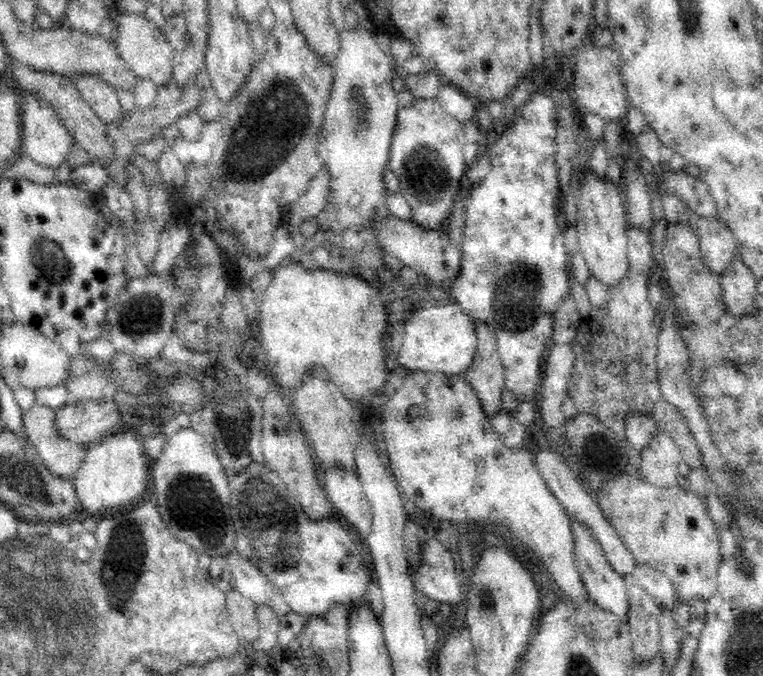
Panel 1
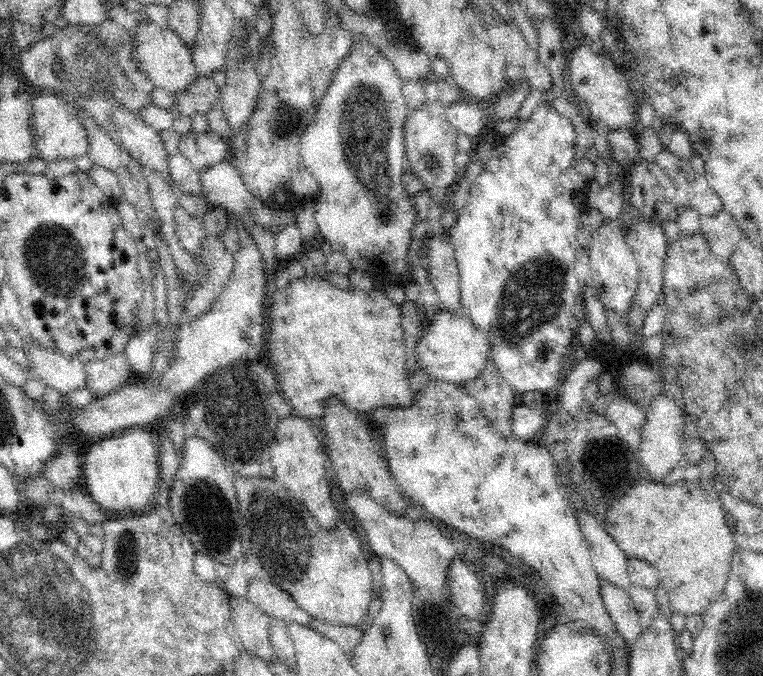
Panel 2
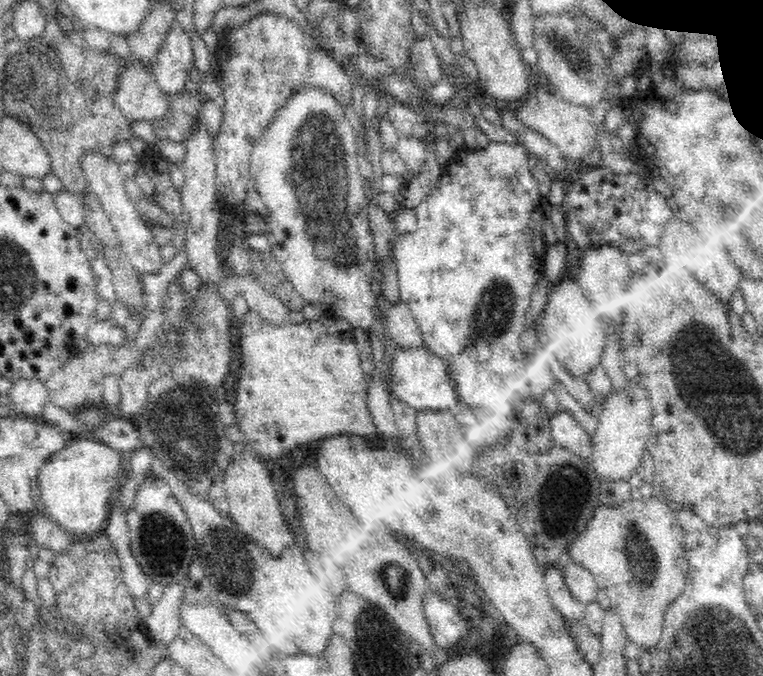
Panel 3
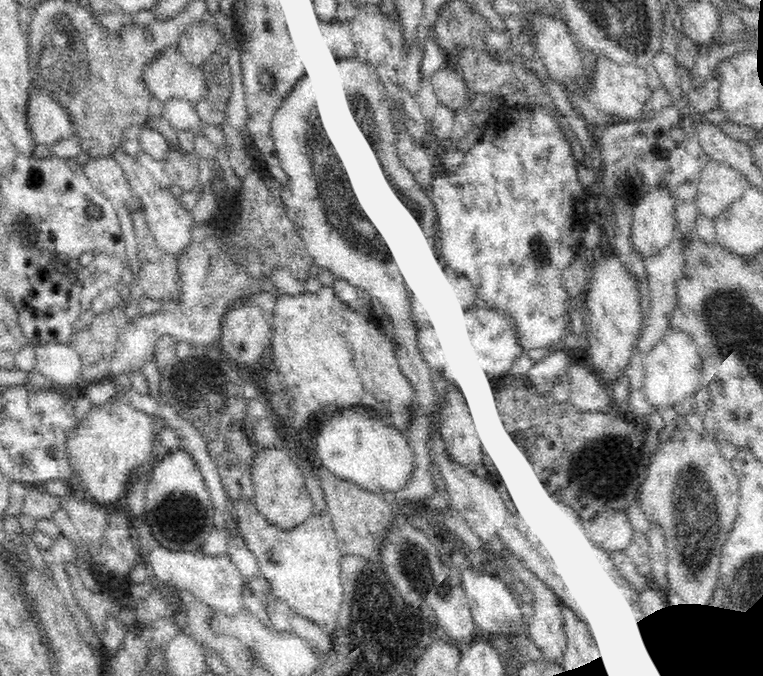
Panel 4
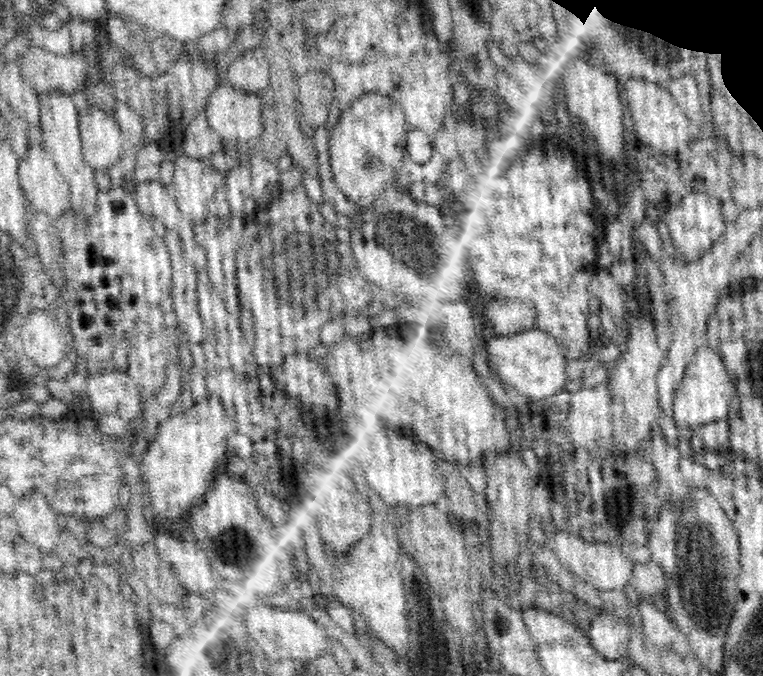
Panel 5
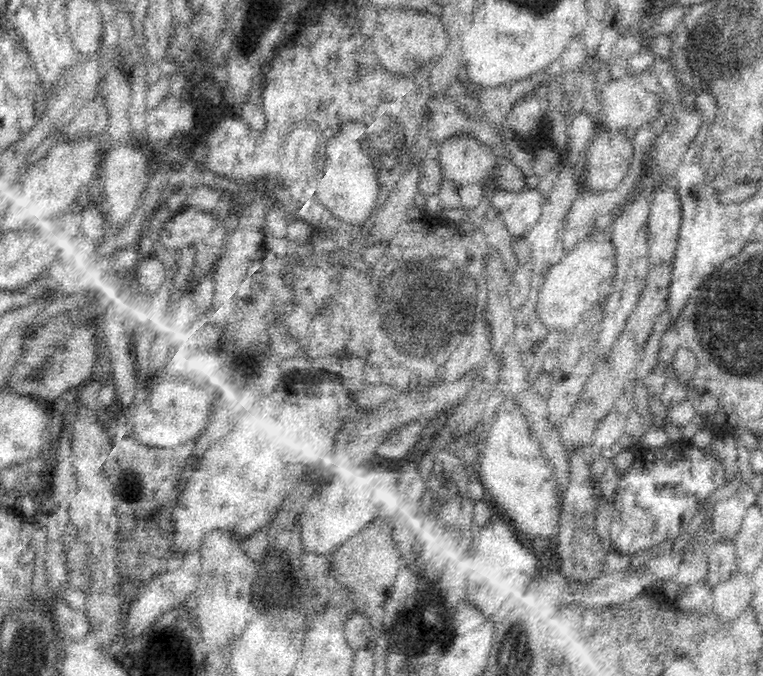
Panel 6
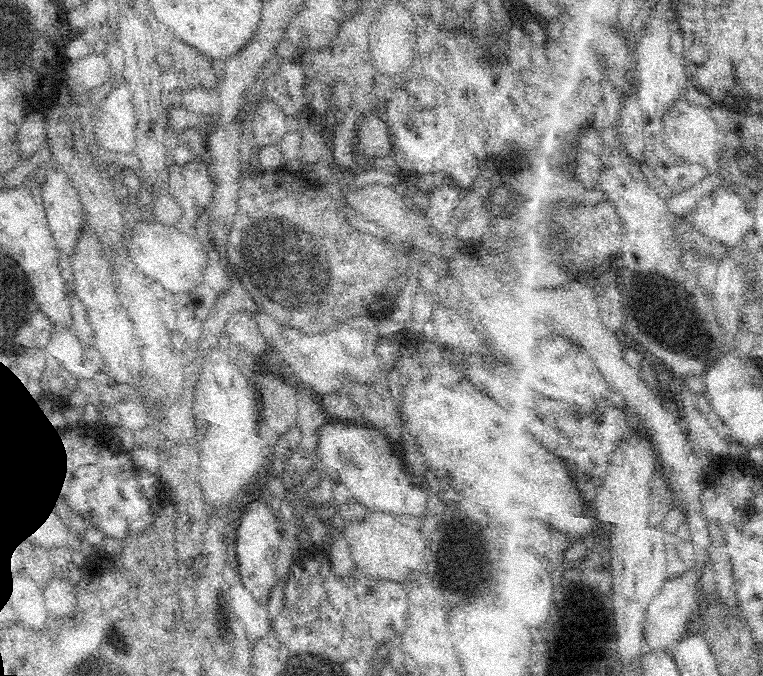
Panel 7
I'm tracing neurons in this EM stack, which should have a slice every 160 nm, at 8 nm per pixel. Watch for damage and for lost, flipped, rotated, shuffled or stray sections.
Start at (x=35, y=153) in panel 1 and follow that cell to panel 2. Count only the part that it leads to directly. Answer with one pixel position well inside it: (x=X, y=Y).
(x=59, y=133)

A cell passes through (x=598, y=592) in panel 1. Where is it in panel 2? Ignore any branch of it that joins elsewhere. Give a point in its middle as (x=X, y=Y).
(x=625, y=617)

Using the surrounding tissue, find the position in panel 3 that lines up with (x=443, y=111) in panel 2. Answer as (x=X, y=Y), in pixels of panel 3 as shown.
(x=391, y=132)

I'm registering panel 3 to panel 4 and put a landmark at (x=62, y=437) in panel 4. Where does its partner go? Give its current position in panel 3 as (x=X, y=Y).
(x=54, y=472)

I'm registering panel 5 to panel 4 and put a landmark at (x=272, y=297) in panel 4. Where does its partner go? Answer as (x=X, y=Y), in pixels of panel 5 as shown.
(x=312, y=319)

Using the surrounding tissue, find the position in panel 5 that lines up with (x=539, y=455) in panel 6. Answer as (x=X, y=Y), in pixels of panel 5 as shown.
(x=191, y=422)

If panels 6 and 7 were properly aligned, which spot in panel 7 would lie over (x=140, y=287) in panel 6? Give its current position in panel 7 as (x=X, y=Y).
(x=589, y=235)

